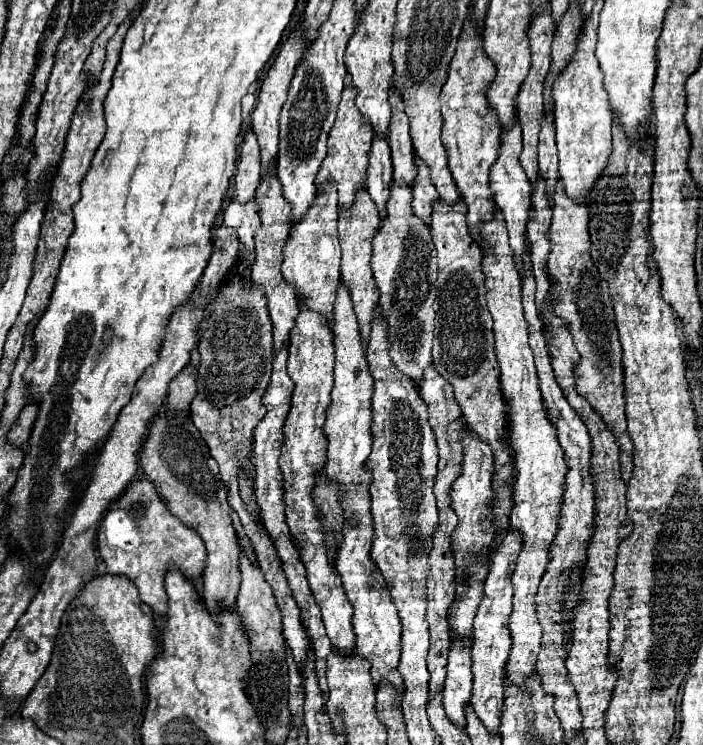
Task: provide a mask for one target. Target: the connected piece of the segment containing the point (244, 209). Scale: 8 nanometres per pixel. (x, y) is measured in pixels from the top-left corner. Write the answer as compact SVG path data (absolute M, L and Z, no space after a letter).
M231 202L225 212L223 212L223 224L229 228L237 230L239 242L245 244L247 252L255 250L253 244L253 236L257 232L257 228L261 226L259 222L259 212L257 212L257 204L255 202Z

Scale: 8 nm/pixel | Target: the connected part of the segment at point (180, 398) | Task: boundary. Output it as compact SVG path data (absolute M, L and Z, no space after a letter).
M193 364L185 366L185 370L181 370L177 378L173 378L167 394L171 410L189 410L189 404L195 398L195 378L197 378L197 368Z

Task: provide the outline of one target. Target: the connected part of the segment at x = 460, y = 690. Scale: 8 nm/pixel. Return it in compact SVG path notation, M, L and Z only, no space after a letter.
M471 636L451 642L443 706L455 726L465 728L465 706L471 698Z

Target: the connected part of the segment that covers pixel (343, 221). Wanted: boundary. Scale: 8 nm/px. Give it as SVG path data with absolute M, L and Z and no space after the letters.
M361 190L361 194L357 194L357 202L353 202L353 210L339 210L339 242L341 242L341 254L343 254L341 280L351 290L351 300L355 304L355 314L357 314L357 322L359 322L359 330L365 346L369 342L373 312L379 302L379 290L375 286L373 270L371 270L371 250L373 250L371 242L379 222L381 218L377 214L377 206L373 206L373 200L369 198L367 190Z

